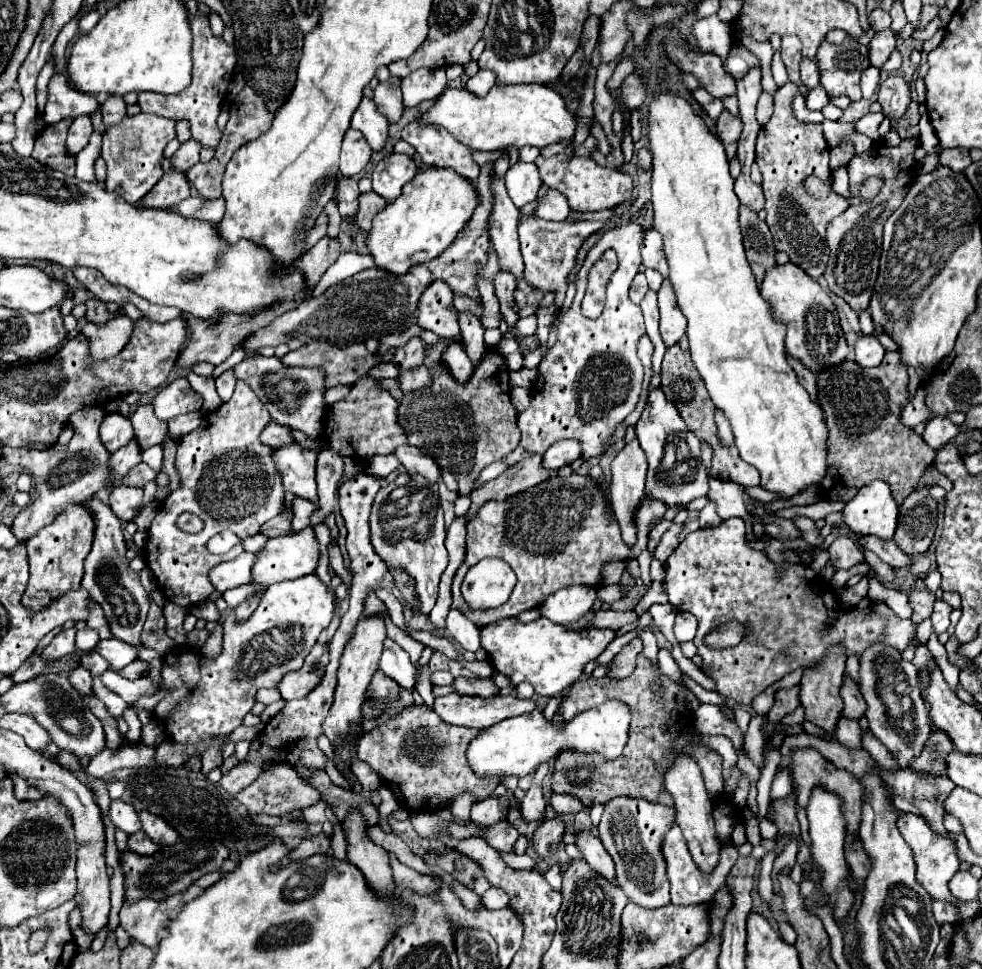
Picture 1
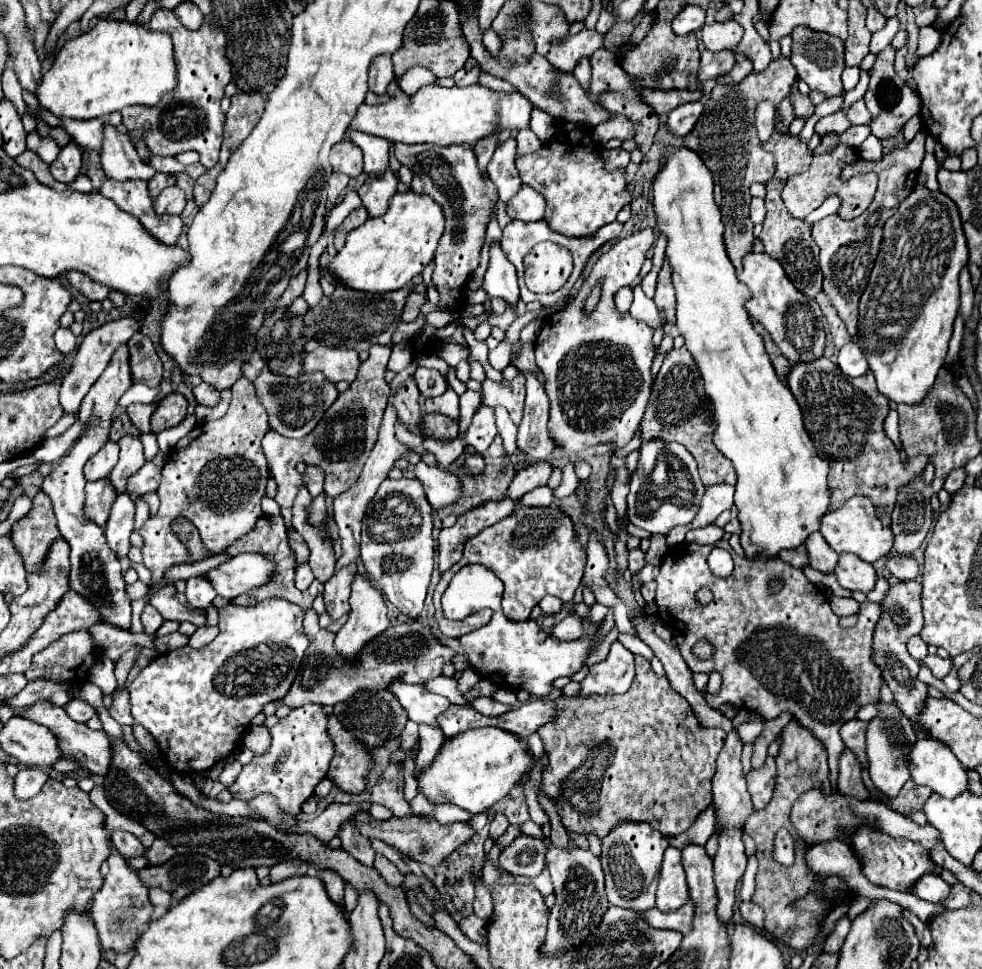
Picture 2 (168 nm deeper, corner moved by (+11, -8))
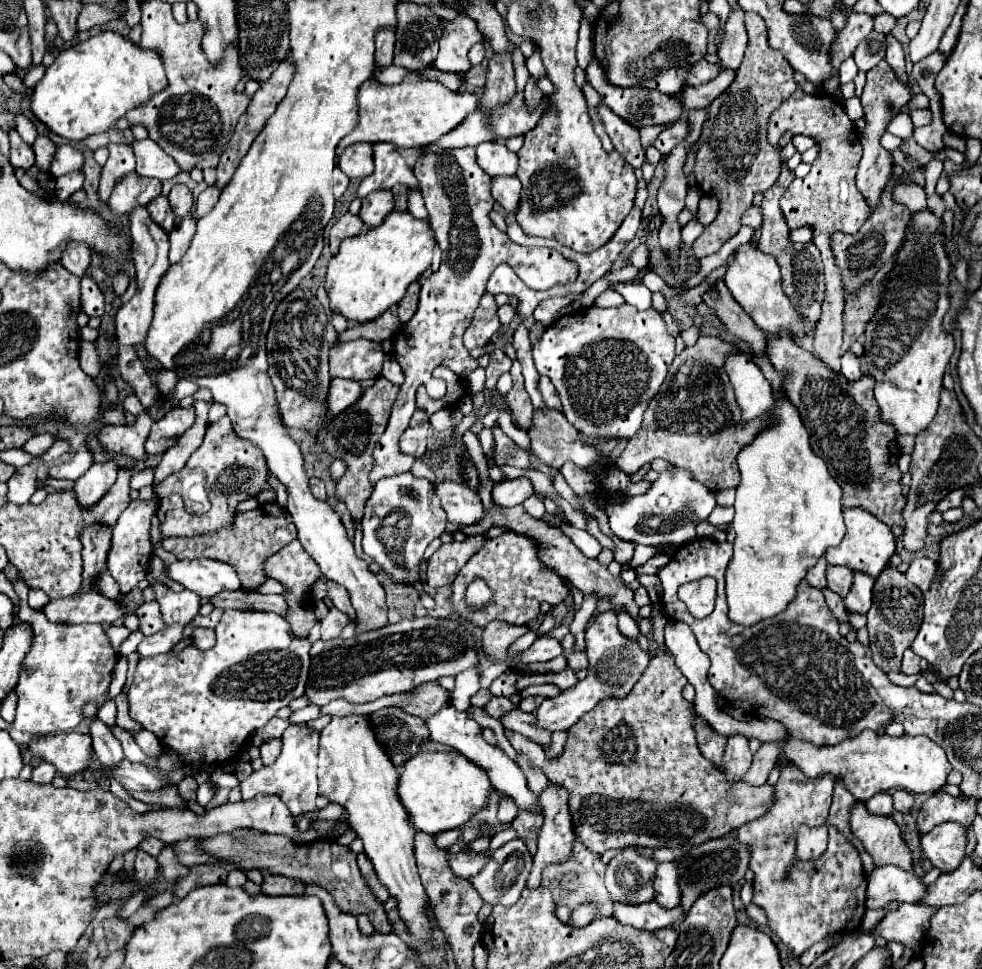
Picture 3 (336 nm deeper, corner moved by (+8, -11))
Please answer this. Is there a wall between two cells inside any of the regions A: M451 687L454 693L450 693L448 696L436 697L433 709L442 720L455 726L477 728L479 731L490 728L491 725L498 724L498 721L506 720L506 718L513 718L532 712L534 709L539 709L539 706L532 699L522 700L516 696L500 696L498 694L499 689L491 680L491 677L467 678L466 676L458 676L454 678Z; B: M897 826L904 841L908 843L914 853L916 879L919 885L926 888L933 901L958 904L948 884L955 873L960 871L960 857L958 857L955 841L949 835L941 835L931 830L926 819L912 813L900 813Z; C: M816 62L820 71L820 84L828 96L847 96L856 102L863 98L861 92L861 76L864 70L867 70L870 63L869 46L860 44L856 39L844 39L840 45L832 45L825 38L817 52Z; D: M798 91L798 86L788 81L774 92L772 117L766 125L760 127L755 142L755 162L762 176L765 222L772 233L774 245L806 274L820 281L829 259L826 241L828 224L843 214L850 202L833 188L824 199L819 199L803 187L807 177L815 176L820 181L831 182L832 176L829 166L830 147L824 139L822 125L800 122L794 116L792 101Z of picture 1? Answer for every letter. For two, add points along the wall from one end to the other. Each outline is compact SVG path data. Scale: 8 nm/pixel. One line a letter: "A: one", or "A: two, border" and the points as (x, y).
A: two, border (454, 693), (482, 696), (498, 694)
B: one
C: one
D: one

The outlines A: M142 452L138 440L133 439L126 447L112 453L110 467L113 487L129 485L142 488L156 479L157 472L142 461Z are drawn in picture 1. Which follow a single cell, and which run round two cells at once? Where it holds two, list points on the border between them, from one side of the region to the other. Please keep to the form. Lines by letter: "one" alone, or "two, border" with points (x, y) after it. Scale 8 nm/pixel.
A: two, border (142, 462), (137, 463), (125, 475), (120, 481), (121, 484)

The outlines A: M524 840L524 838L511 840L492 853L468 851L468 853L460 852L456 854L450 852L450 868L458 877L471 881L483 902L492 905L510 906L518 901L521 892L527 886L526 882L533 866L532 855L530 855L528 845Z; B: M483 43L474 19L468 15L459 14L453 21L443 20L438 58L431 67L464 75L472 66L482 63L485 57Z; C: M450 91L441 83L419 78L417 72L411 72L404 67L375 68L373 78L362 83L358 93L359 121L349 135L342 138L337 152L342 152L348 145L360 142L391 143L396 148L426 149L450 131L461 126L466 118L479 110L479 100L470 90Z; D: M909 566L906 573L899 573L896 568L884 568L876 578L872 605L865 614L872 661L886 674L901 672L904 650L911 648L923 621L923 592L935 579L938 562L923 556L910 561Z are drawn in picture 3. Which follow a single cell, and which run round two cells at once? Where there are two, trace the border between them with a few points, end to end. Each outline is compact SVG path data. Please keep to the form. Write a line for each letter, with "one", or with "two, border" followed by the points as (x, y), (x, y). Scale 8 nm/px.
A: two, border (491, 853), (489, 860), (479, 873), (469, 879)
B: two, border (482, 42), (476, 42), (468, 51), (467, 58), (471, 66)
C: two, border (411, 72), (399, 84), (385, 84), (377, 77), (373, 78)
D: two, border (905, 573), (904, 576), (922, 592)

